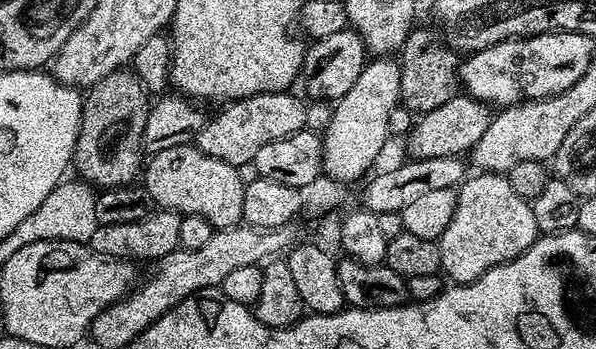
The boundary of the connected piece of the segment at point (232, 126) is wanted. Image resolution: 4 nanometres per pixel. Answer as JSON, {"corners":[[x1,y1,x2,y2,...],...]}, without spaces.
{"corners":[[275,90,265,94,255,94,249,98,237,98,225,105,221,114,216,114,205,121,204,127,196,133,194,145,210,156,218,156,218,160,226,160,226,164,238,167,254,160,254,155,262,149,262,144,270,144,270,140,278,140,282,136,290,136,294,132,305,129,307,105,300,103,288,90]]}

